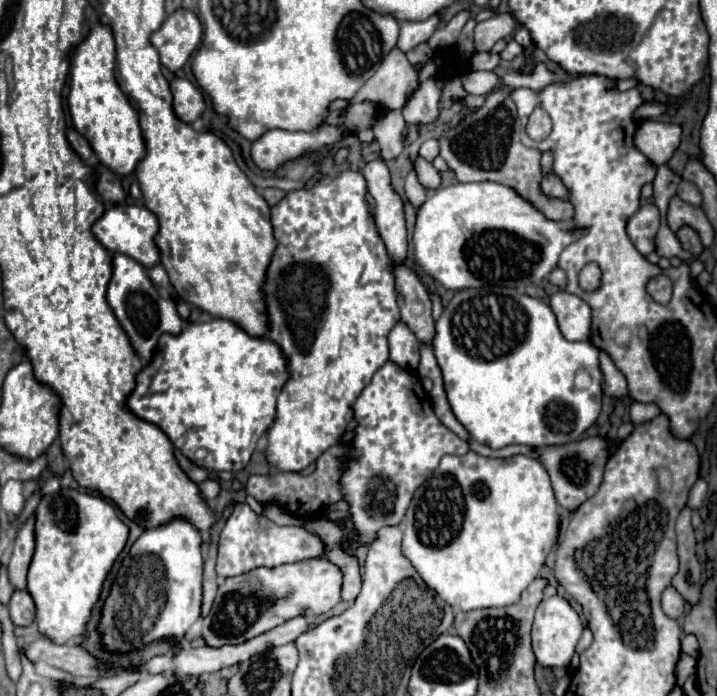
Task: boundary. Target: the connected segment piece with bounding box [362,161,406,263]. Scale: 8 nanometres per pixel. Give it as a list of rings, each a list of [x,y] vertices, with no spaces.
[[[368,161],[362,175],[368,183],[368,191],[376,199],[374,219],[376,219],[378,233],[384,239],[390,257],[402,263],[406,257],[404,205],[392,187],[390,171],[384,161]]]

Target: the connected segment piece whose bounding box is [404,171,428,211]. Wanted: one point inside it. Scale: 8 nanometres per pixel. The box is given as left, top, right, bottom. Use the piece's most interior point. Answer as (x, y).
(416, 194)

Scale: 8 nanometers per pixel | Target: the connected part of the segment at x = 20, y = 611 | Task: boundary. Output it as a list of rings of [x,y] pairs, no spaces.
[[[14,591],[10,603],[10,617],[16,627],[28,627],[34,621],[34,601],[28,591]]]

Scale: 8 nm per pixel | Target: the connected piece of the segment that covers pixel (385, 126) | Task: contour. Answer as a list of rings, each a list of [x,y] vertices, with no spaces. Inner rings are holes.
[[[388,109],[380,115],[380,121],[374,123],[374,137],[378,145],[382,147],[382,159],[392,161],[396,159],[404,145],[402,145],[402,129],[404,129],[404,117],[398,109]]]

